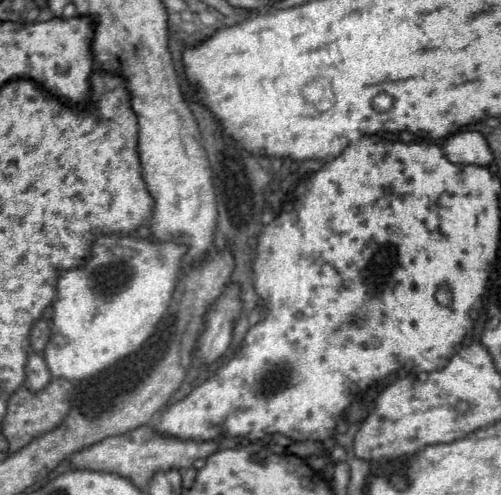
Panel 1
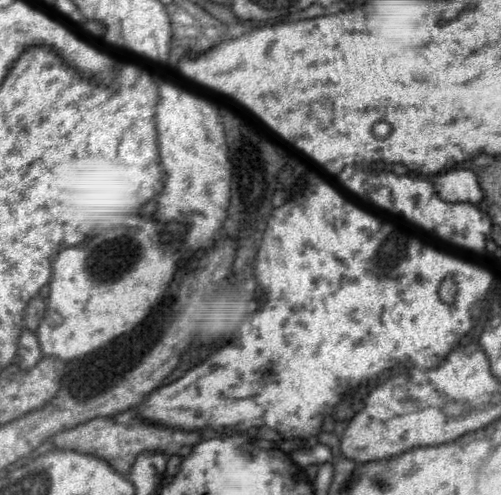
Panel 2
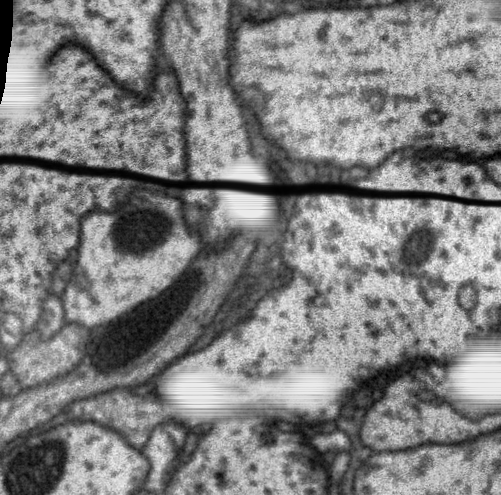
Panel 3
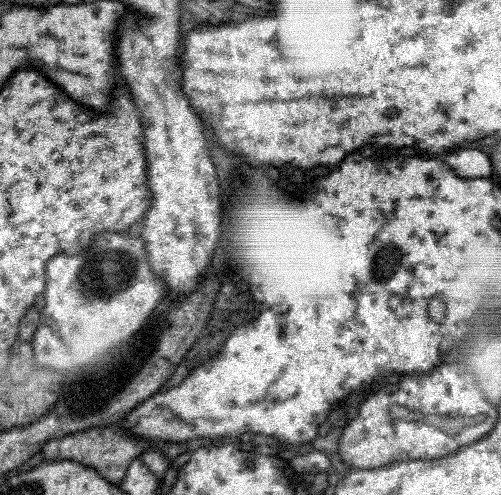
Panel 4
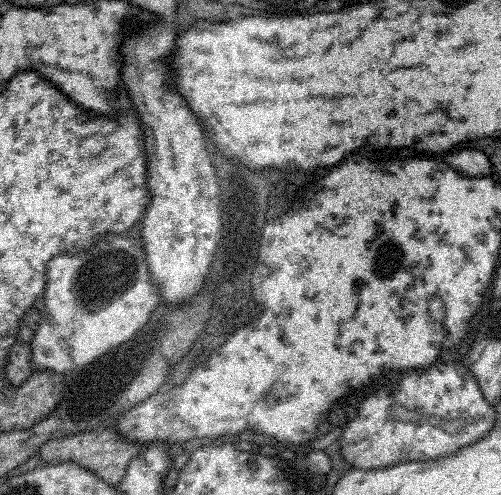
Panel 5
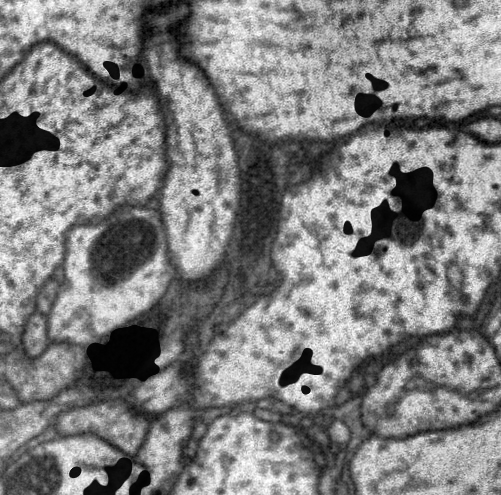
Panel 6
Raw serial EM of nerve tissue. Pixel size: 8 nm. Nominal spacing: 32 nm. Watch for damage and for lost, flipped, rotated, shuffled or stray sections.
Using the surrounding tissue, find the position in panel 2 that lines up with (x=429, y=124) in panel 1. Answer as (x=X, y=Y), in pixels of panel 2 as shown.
(x=423, y=159)

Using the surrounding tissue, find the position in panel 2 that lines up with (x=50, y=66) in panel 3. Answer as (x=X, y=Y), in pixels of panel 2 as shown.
(x=13, y=75)

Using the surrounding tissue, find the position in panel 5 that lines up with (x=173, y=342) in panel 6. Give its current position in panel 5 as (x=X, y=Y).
(x=154, y=373)

